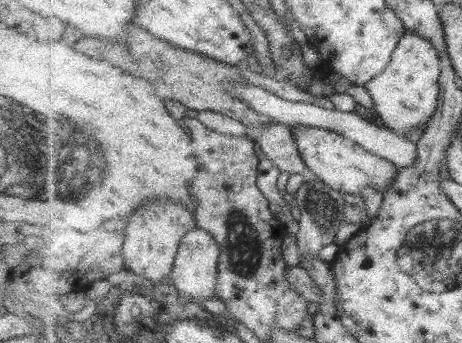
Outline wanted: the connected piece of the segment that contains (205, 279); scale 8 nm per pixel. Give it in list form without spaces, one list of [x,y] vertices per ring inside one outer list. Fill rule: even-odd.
[[[197,227],[182,238],[170,278],[179,292],[189,295],[193,301],[201,302],[204,298],[217,295],[220,259],[221,248],[217,239],[210,232]]]

